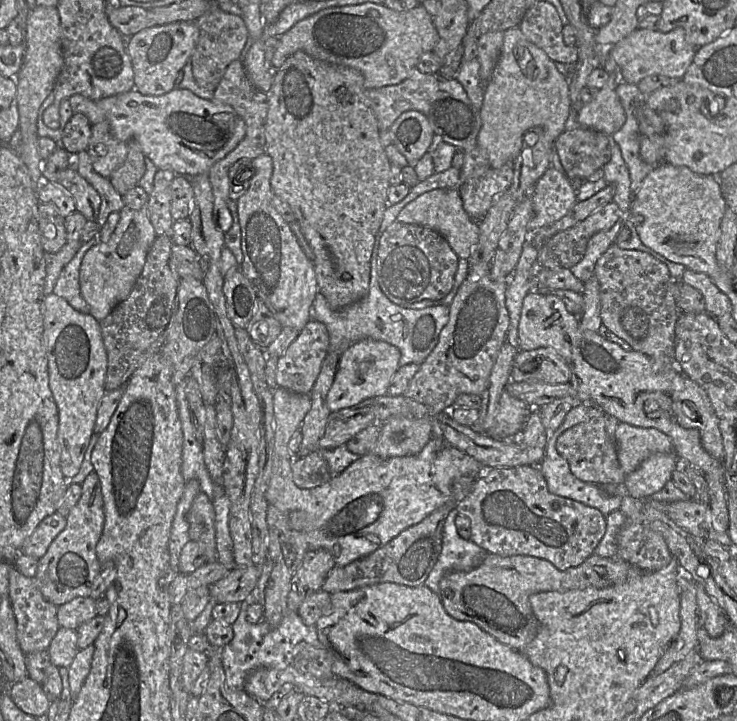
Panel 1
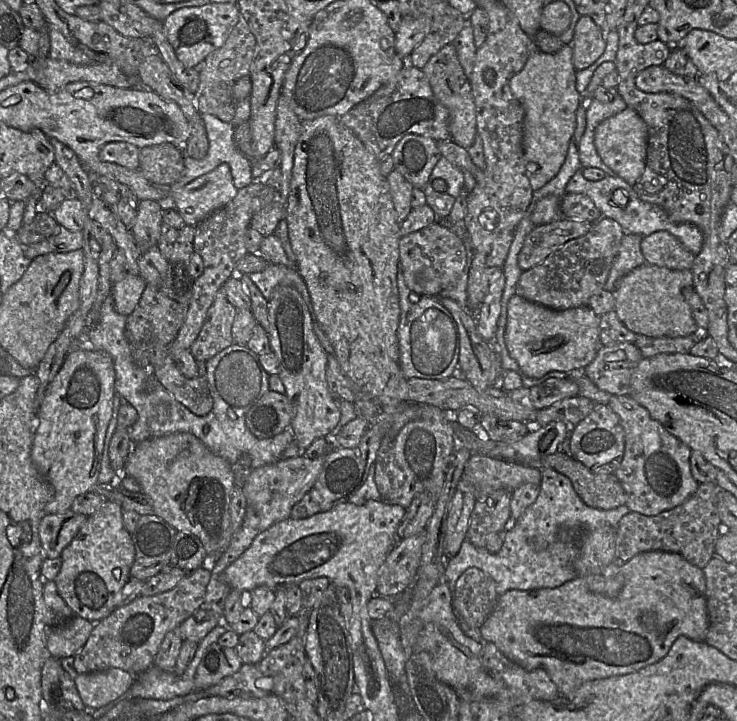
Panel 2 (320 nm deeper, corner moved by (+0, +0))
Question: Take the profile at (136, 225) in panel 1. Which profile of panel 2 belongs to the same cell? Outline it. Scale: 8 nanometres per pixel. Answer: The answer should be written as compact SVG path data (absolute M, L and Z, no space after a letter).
M126 272L124 277L112 284L110 295L118 314L128 316L133 312L145 289L146 282L140 274Z

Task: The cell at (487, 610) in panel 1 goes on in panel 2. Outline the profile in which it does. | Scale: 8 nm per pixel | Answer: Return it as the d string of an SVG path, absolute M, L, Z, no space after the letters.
M648 551L635 555L627 562L620 562L620 570L624 575L624 586L615 598L608 598L591 592L583 578L574 579L556 588L541 588L535 590L508 590L500 594L497 603L483 625L479 628L482 642L493 643L509 660L526 670L544 670L556 685L560 696L571 696L583 683L604 679L612 676L626 675L636 672L646 666L663 659L679 636L685 636L693 641L704 642L708 627L709 616L706 603L706 580L702 569L690 564L678 553L665 551Z

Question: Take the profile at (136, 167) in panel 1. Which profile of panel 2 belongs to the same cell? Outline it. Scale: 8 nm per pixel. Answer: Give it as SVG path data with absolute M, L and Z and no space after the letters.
M140 200L137 215L131 233L141 253L157 247L161 237L162 208L154 200Z

